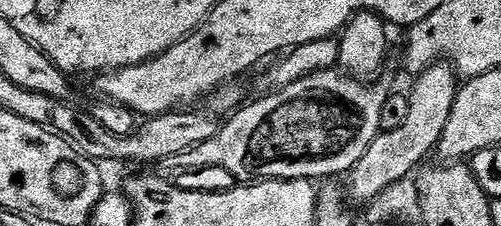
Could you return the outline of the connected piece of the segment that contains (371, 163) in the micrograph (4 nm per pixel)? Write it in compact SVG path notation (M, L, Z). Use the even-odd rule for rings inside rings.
M443 61L432 64L427 71L417 72L415 79L418 80L415 81L414 88L408 91L410 104L404 125L395 131L382 131L377 135L372 145L368 145L368 153L364 153L364 157L360 157L360 161L348 172L350 195L358 203L369 205L388 185L413 176L423 166L422 158L437 148L448 125L448 117L452 114L452 105L460 86L458 72L449 62Z

